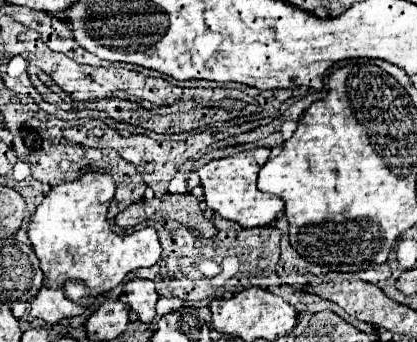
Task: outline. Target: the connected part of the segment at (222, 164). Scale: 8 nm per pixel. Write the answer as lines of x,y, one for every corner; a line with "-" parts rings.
257,146
251,150
243,150
239,154
211,160
203,164
197,172
201,178
201,186
205,190
205,204
219,216
233,220
241,224
243,228
255,228
255,226
269,226
279,212
283,210
283,200
277,196
269,196
257,190
257,172
261,166
269,160
269,148

